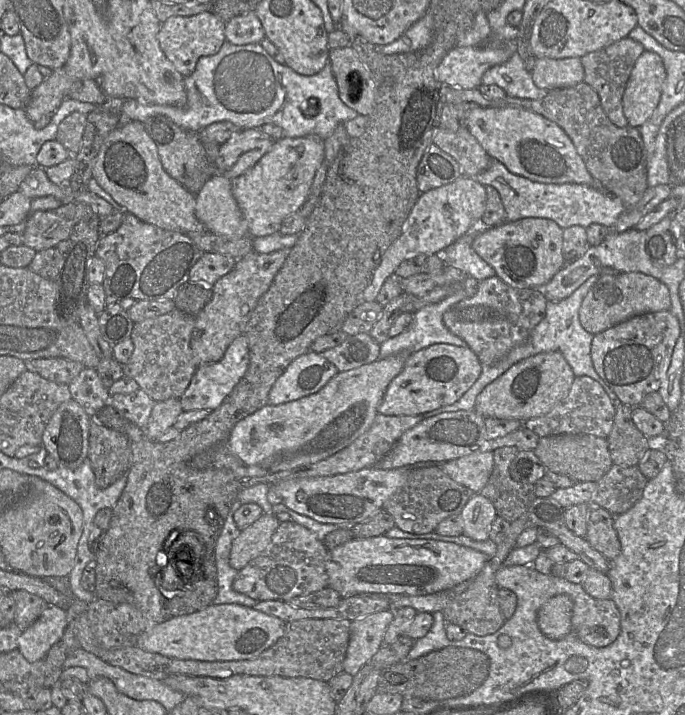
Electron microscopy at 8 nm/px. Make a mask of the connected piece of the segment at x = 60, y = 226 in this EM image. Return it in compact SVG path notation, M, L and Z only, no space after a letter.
M62 204L56 209L36 211L26 219L22 234L23 245L37 252L56 247L70 237L76 223L76 204Z

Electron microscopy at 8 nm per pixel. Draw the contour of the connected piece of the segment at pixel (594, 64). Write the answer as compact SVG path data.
M625 37L580 58L584 68L583 81L597 92L605 114L617 127L628 126L628 121L623 113L622 98L635 62L644 50L640 42Z

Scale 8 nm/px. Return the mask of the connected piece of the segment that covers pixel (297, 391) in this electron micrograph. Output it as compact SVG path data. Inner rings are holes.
M310 350L293 360L276 380L268 404L280 405L316 393L337 373L322 354Z

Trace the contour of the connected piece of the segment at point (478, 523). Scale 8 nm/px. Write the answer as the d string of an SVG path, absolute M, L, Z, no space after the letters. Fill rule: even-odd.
M475 493L462 509L460 516L463 520L463 534L476 541L489 539L489 530L497 517L491 501Z

